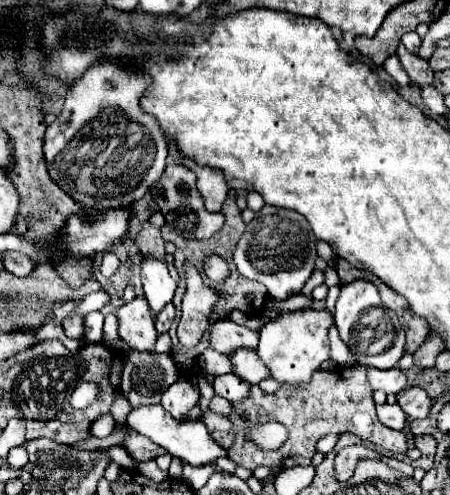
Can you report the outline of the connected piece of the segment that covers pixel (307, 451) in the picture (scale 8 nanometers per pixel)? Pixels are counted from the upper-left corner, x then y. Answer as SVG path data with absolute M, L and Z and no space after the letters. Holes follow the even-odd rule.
M351 365L351 367L333 367L329 371L317 371L303 389L281 387L271 395L263 393L257 385L253 385L245 399L231 405L233 413L229 419L235 425L235 429L241 429L241 433L239 437L235 437L231 449L227 451L227 457L235 461L239 467L245 467L249 471L253 471L259 465L265 465L271 469L271 475L277 475L281 471L281 463L283 467L309 465L315 455L315 443L329 433L335 435L353 433L359 439L369 441L389 453L407 453L409 449L405 433L387 429L383 423L379 423L373 403L373 389L371 385L367 385L367 367ZM241 415L245 415L245 419L241 419ZM263 421L279 421L289 429L289 439L281 449L263 451L255 447L251 441L247 441L245 431Z

